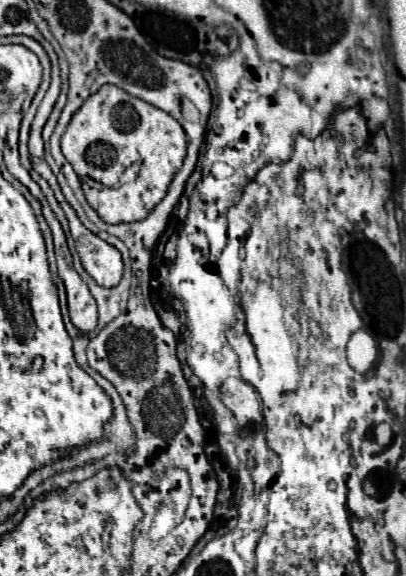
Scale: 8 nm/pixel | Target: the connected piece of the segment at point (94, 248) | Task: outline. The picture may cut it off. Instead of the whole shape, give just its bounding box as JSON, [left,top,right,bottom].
[40,174,122,286]

